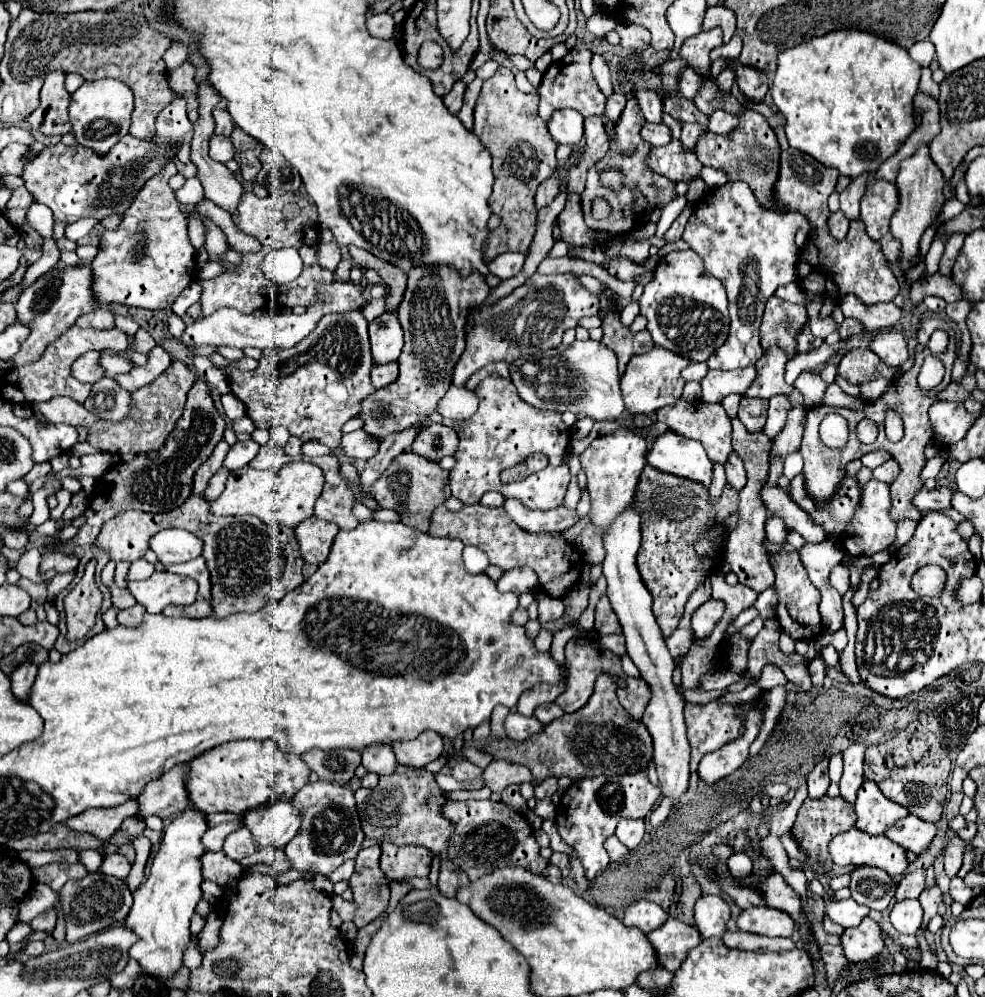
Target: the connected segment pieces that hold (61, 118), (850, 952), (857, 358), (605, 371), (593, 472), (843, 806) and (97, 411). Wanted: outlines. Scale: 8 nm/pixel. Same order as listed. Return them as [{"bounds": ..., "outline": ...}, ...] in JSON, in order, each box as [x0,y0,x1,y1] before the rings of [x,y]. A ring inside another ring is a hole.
[{"bounds":[27,71,71,135],"outline":[[[51,71],[41,89],[41,105],[27,119],[29,125],[43,135],[63,135],[71,131],[67,117],[69,97],[65,89],[65,71]]]},{"bounds":[841,917,885,963],"outline":[[[865,917],[859,927],[845,929],[841,937],[841,945],[851,963],[871,961],[885,949],[881,927],[871,917]]]},{"bounds":[837,347,895,385],"outline":[[[861,347],[861,349],[851,349],[843,355],[839,367],[837,367],[837,375],[845,377],[847,383],[851,385],[861,385],[861,383],[869,383],[873,379],[885,377],[885,379],[893,379],[895,369],[887,367],[871,349]]]},{"bounds":[511,341,625,421],"outline":[[[573,341],[569,347],[561,345],[551,351],[535,353],[533,357],[521,357],[511,365],[511,375],[519,397],[539,409],[581,413],[593,421],[617,421],[625,411],[617,355],[601,341]]]},{"bounds":[581,429,647,533],"outline":[[[617,429],[615,433],[597,437],[581,453],[581,467],[587,475],[587,489],[591,495],[591,525],[607,533],[613,521],[633,503],[637,479],[645,467],[643,451],[647,451],[647,441],[639,435],[633,435],[629,429]]]},{"bounds":[791,797,855,874],"outline":[[[821,797],[821,799],[805,799],[801,809],[799,809],[799,815],[797,815],[797,821],[791,829],[793,837],[799,841],[802,849],[805,850],[808,859],[806,861],[806,866],[808,866],[813,872],[818,874],[823,874],[823,871],[829,871],[832,868],[833,862],[831,860],[831,855],[829,855],[829,843],[835,835],[855,827],[855,809],[851,803],[847,803],[845,799],[841,797]]]},{"bounds":[85,377,131,423],"outline":[[[103,377],[93,385],[85,409],[91,411],[97,419],[119,423],[131,411],[131,393],[121,389],[117,381]]]}]

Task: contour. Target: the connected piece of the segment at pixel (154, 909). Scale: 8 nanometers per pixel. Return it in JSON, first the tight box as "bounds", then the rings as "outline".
{"bounds":[123,809,207,981],"outline":[[[197,809],[183,811],[165,831],[161,839],[161,849],[153,859],[151,873],[145,883],[133,893],[135,903],[123,921],[127,929],[131,929],[139,941],[131,945],[129,957],[135,959],[143,973],[155,979],[169,981],[183,967],[183,957],[187,947],[193,941],[189,931],[191,917],[195,913],[195,905],[201,899],[201,863],[199,857],[205,853],[201,845],[201,835],[207,829],[205,815]]]}

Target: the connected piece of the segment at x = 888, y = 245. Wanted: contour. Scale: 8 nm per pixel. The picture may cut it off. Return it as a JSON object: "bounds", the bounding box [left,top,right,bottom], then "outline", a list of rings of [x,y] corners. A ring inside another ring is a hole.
{"bounds":[861,179,899,263],"outline":[[[869,179],[861,197],[861,221],[865,223],[869,237],[881,243],[887,261],[899,263],[899,245],[889,233],[889,219],[891,211],[895,211],[895,203],[897,195],[893,183]]]}

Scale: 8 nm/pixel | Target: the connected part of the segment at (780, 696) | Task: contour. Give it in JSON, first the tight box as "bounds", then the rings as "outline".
{"bounds":[749,685,785,757],"outline":[[[779,685],[779,687],[773,687],[771,691],[765,693],[765,703],[767,703],[767,709],[765,709],[765,721],[763,721],[763,727],[761,727],[761,733],[759,737],[755,739],[755,743],[751,745],[751,755],[749,757],[755,757],[761,747],[765,745],[767,737],[773,733],[775,725],[777,725],[777,719],[783,711],[783,705],[785,705],[785,687]]]}

